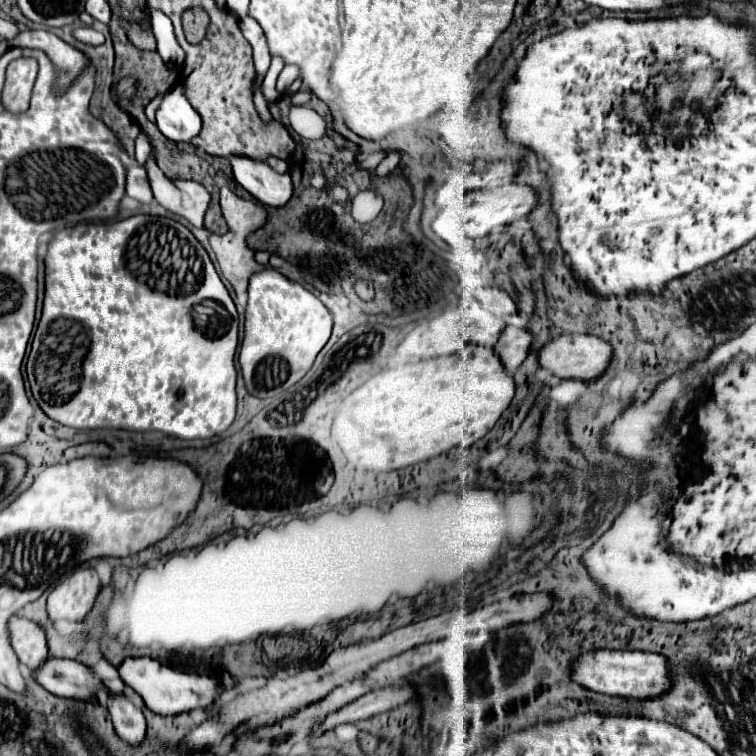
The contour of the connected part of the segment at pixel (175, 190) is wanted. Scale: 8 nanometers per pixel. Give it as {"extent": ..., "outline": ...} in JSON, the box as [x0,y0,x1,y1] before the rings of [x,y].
{"extent":[145,152,209,226],"outline":[[[155,152],[149,154],[145,170],[149,174],[149,184],[151,184],[153,196],[163,208],[187,218],[193,226],[203,226],[203,214],[209,204],[209,194],[201,184],[167,182],[165,174],[157,168]]]}

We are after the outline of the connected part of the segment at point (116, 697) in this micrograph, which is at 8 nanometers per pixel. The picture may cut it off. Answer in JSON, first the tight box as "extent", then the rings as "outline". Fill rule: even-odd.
{"extent":[109,694,145,746],"outline":[[[111,694],[109,712],[113,718],[113,726],[117,736],[129,746],[141,746],[145,740],[145,716],[137,710],[129,698],[121,694]]]}

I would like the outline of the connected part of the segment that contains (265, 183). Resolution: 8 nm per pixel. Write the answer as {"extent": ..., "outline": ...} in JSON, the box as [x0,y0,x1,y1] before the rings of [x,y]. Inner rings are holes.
{"extent":[231,158,293,208],"outline":[[[231,158],[235,180],[259,202],[279,208],[285,206],[293,194],[293,182],[288,172],[277,174],[267,162]]]}

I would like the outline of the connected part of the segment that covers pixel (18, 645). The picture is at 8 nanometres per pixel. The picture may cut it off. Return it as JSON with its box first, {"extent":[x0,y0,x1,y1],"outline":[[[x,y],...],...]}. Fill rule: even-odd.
{"extent":[9,616,49,672],"outline":[[[13,616],[11,624],[9,624],[9,634],[11,634],[11,646],[17,654],[17,658],[31,672],[41,668],[43,662],[49,658],[49,648],[45,642],[43,628],[27,618]]]}

